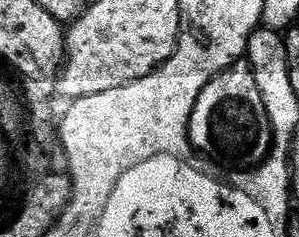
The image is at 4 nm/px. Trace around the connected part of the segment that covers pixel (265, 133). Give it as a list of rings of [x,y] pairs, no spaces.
[[[241,59],[219,73],[198,95],[198,103],[192,112],[192,118],[188,124],[188,140],[193,150],[205,153],[216,161],[225,161],[236,171],[255,169],[268,158],[272,150],[272,124],[268,118],[266,105],[262,99],[262,92],[255,83],[255,77],[247,60]]]

